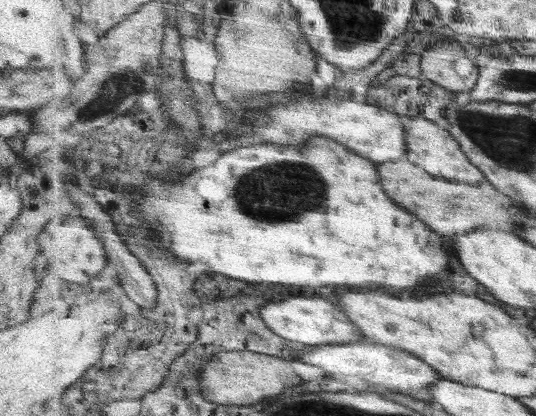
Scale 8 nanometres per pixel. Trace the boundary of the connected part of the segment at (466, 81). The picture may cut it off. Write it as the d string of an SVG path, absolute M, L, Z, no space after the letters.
M441 42L431 46L422 59L423 75L448 90L470 92L479 81L479 65L461 45Z

